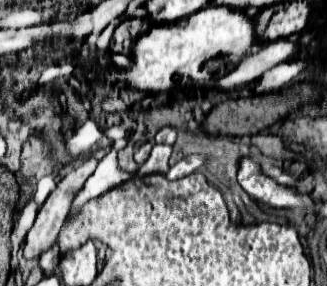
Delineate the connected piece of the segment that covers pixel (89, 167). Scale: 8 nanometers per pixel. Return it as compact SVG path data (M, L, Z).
M93 156L83 160L82 164L68 172L57 184L56 189L50 193L50 197L38 211L34 227L26 237L26 247L24 247L26 259L38 259L40 253L44 253L54 243L54 239L58 237L62 219L66 219L70 211L72 199L83 187L86 179L94 173L97 164L98 160Z

